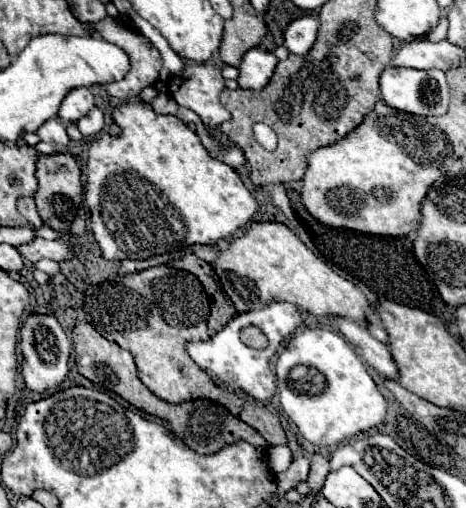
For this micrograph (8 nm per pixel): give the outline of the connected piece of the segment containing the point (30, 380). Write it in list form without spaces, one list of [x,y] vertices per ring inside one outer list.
[[[47,313],[27,315],[27,319],[21,327],[21,353],[23,353],[21,373],[23,373],[25,385],[39,393],[43,393],[47,389],[55,389],[69,373],[69,369],[67,369],[69,351],[71,351],[71,341],[53,315],[47,315]]]

